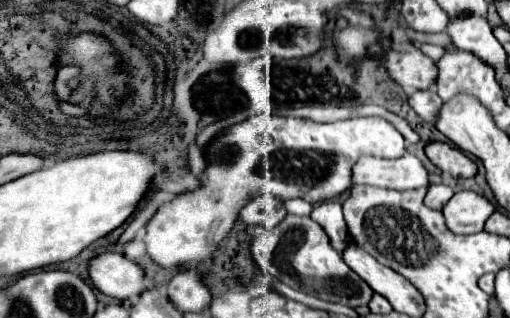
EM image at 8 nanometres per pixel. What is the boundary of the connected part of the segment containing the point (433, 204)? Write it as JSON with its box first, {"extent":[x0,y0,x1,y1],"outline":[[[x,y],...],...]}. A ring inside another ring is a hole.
{"extent":[424,184,454,210],"outline":[[[432,184],[428,188],[428,194],[424,198],[424,204],[428,204],[428,208],[434,208],[434,210],[442,210],[444,204],[452,198],[454,190],[450,186],[444,186],[444,184]]]}

